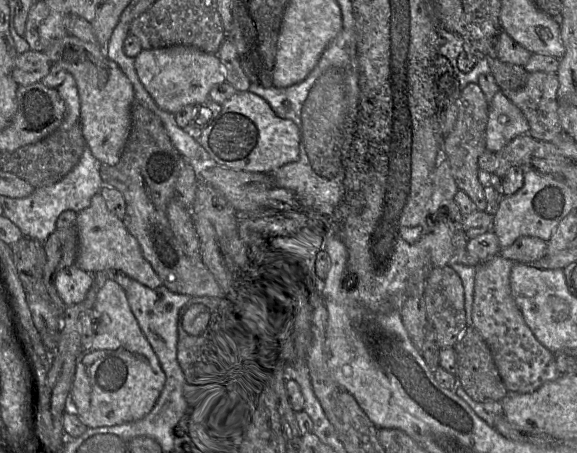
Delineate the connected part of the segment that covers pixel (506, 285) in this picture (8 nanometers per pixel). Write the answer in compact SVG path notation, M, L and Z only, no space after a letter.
M499 255L481 262L474 278L473 327L487 343L500 377L510 394L531 393L544 383L557 379L556 356L545 348L527 326L510 288L510 273L515 261Z

